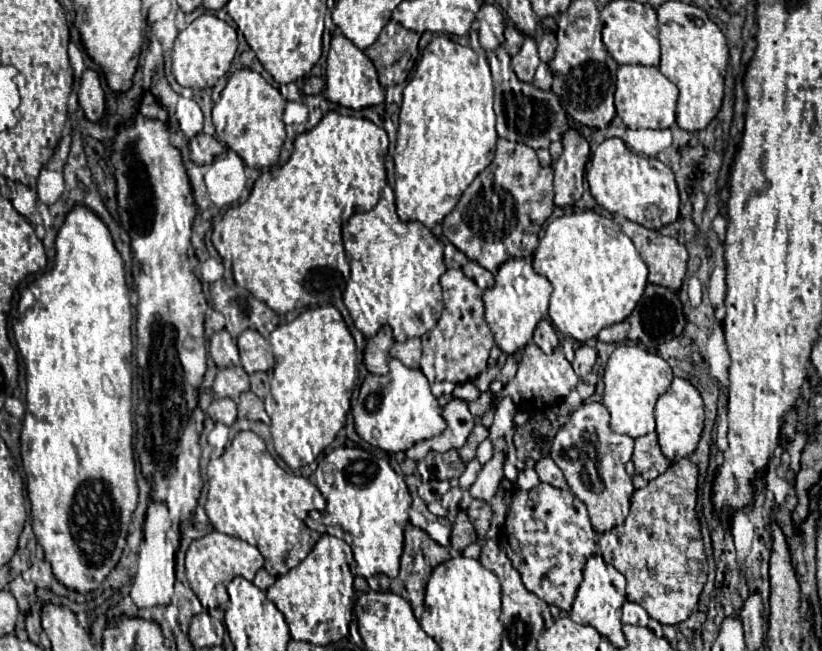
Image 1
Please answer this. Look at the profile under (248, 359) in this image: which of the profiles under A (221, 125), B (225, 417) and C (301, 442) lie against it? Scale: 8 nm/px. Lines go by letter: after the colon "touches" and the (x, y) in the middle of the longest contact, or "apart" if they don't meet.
A: apart
B: apart
C: touches (270, 347)

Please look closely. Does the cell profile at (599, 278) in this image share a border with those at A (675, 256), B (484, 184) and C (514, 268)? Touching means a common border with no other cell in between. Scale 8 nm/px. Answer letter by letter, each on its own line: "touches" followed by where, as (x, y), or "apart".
A: touches (636, 251)
B: touches (537, 246)
C: touches (548, 281)

